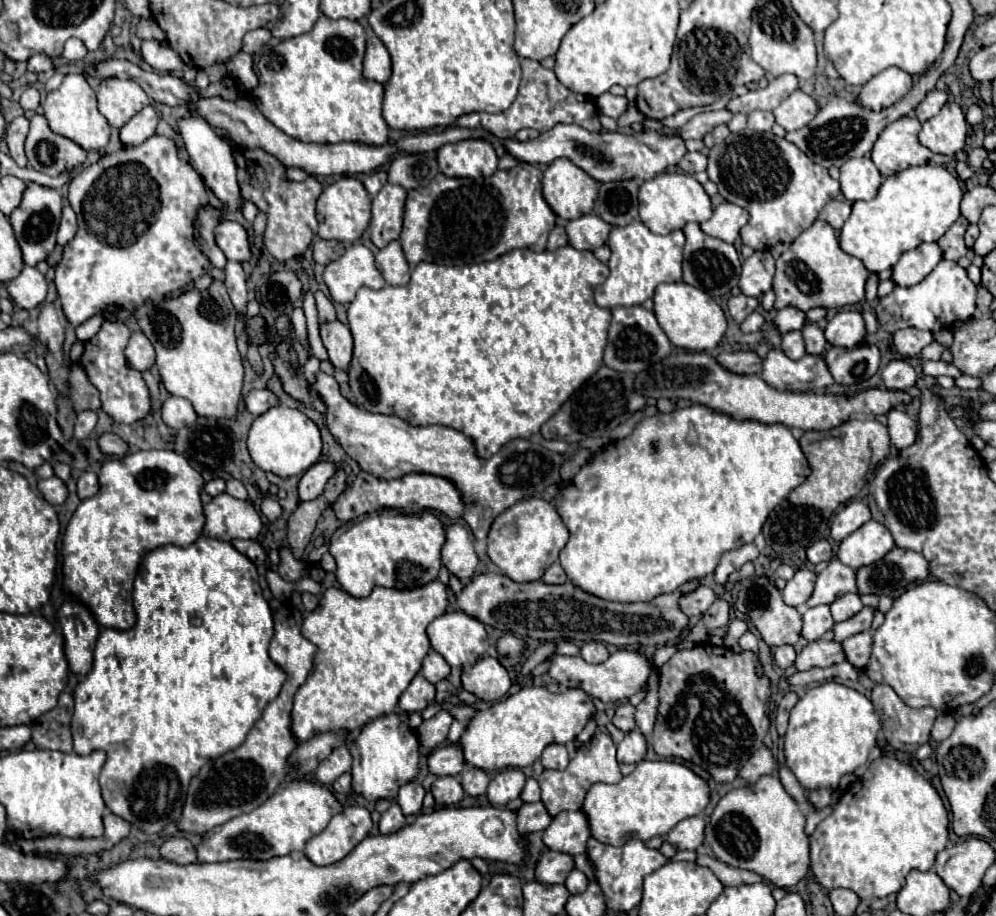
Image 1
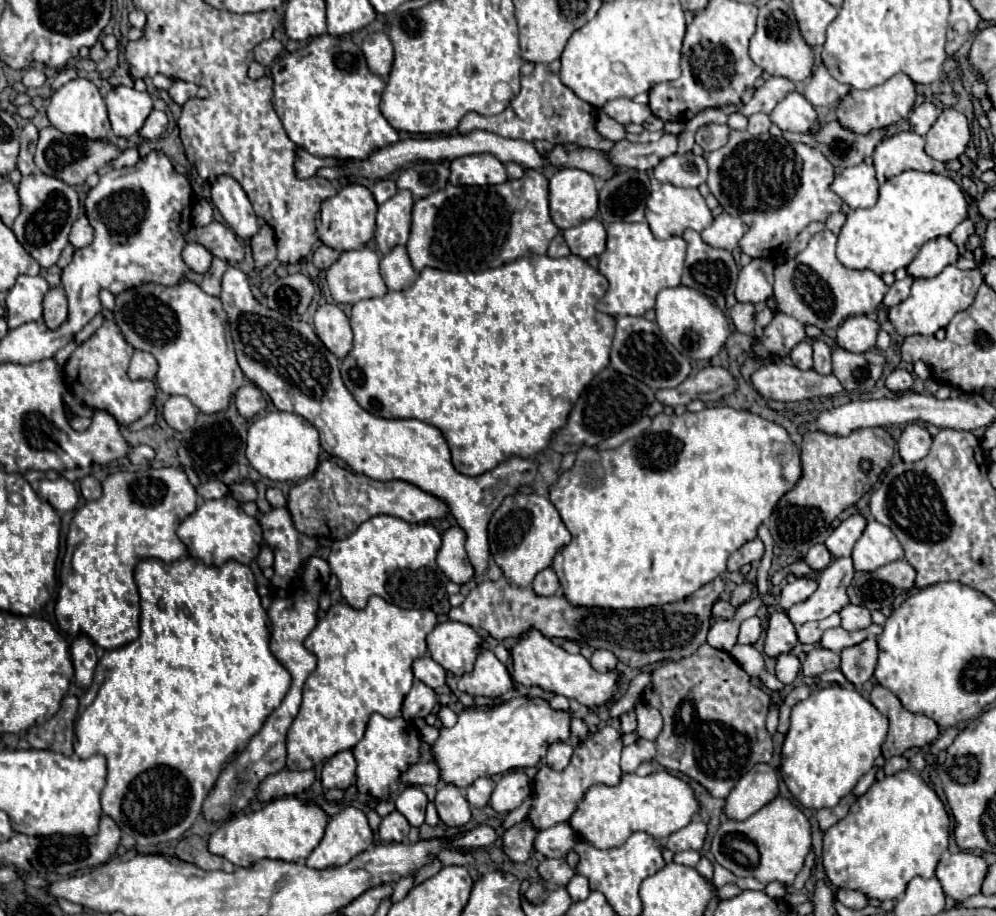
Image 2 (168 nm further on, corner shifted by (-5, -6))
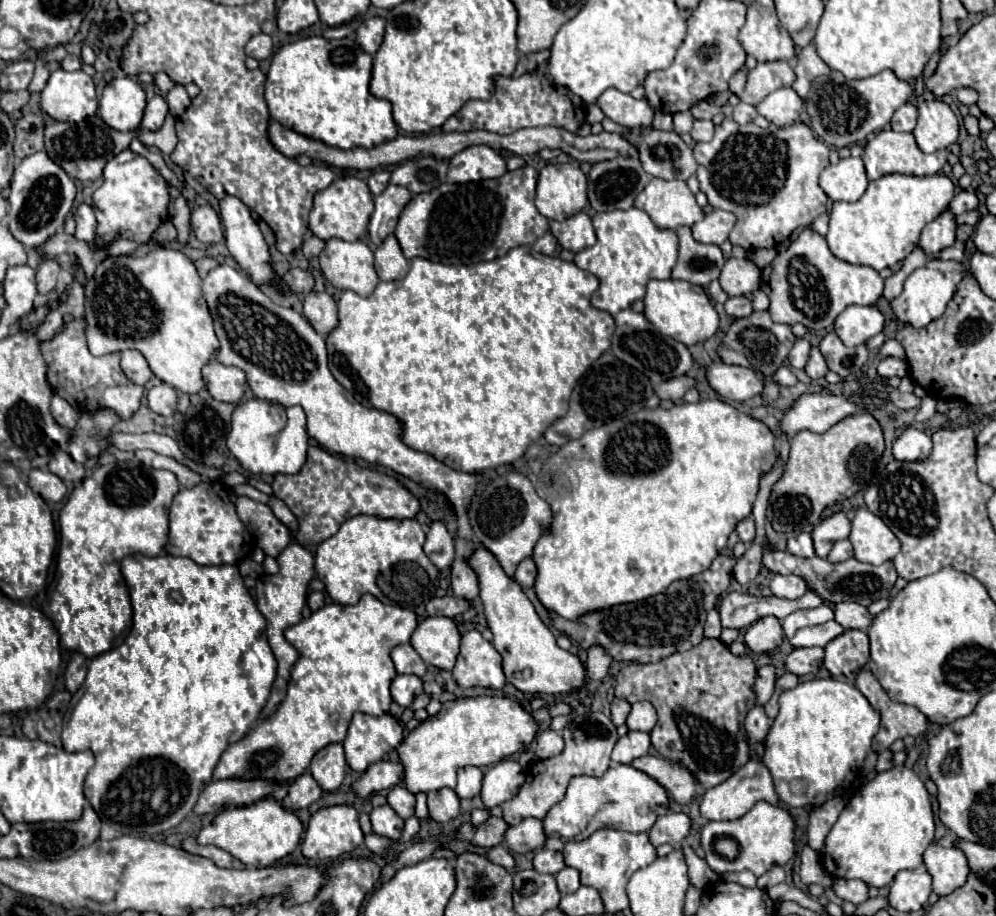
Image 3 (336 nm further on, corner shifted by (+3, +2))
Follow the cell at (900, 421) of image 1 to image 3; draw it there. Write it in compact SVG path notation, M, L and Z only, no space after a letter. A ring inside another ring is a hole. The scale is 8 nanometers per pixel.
M908 426L894 442L894 458L902 462L924 460L930 454L930 448L932 448L930 436L914 426Z

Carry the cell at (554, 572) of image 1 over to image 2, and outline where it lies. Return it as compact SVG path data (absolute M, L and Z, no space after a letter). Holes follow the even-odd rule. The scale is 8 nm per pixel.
M544 568L542 572L536 574L534 582L532 582L532 588L538 596L554 596L560 592L560 582L558 582L558 576L552 568Z

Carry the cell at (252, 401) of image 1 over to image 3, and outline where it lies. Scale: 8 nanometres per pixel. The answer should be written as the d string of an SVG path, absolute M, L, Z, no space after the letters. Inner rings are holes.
M216 360L206 364L202 374L204 374L206 388L208 388L210 396L214 396L220 402L238 404L240 398L244 396L246 386L248 386L246 374L240 368L224 366L224 364L216 362Z

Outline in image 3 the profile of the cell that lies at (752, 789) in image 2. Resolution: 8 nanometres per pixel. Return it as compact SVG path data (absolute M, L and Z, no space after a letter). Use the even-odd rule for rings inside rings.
M748 760L734 776L730 776L728 780L724 780L718 786L706 790L706 794L700 802L700 814L706 820L736 820L736 818L744 816L760 800L778 804L778 796L774 792L770 770L760 760Z

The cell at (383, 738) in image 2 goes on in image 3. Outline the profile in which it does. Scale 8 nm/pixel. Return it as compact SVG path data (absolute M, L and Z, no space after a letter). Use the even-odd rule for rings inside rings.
M356 712L348 728L344 744L348 766L362 774L370 764L380 762L386 754L396 750L404 740L404 728L400 722L390 716L370 716Z

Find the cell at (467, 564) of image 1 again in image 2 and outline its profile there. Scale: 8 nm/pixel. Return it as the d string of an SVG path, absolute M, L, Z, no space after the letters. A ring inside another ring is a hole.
M448 528L442 534L442 546L438 550L438 566L440 570L456 584L466 584L474 576L474 568L464 550L466 534L462 528Z

